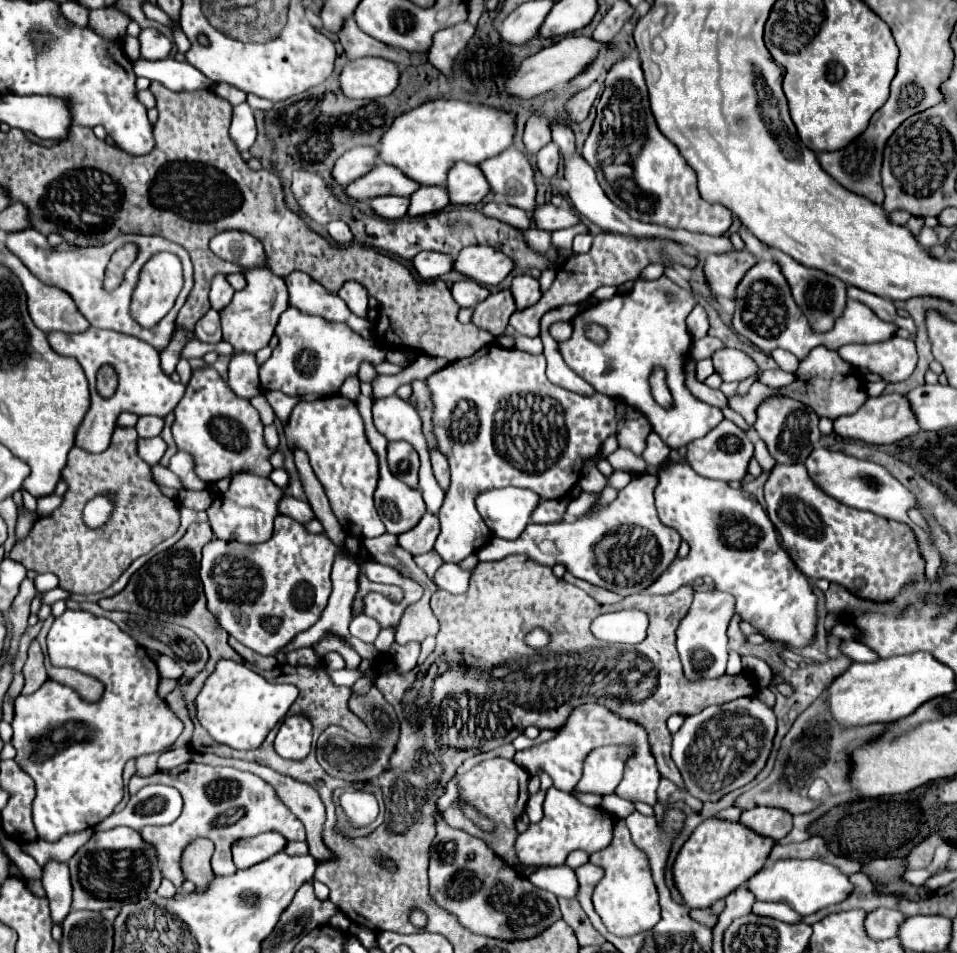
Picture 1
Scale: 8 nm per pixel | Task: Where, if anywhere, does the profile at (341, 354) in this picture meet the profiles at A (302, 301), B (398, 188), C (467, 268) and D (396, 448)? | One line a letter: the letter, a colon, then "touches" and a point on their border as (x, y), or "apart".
A: touches (331, 320)
B: apart
C: apart
D: apart

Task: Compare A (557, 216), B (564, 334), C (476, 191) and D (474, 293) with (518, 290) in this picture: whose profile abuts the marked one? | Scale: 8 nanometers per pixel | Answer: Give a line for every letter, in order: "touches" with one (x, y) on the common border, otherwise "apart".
A: apart
B: apart
C: apart
D: apart

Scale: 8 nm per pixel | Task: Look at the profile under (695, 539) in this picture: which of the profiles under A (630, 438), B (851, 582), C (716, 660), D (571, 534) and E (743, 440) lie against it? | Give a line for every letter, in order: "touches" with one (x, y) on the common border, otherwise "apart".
A: apart
B: touches (782, 546)
C: touches (728, 593)
D: touches (657, 513)
E: touches (703, 475)

